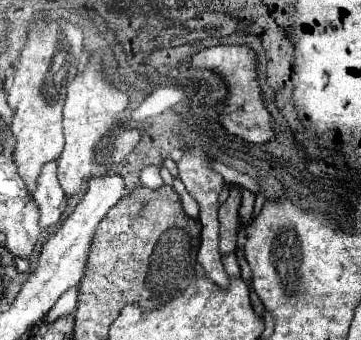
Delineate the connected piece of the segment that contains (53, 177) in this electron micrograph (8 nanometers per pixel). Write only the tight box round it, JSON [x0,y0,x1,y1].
[34,161,64,229]

